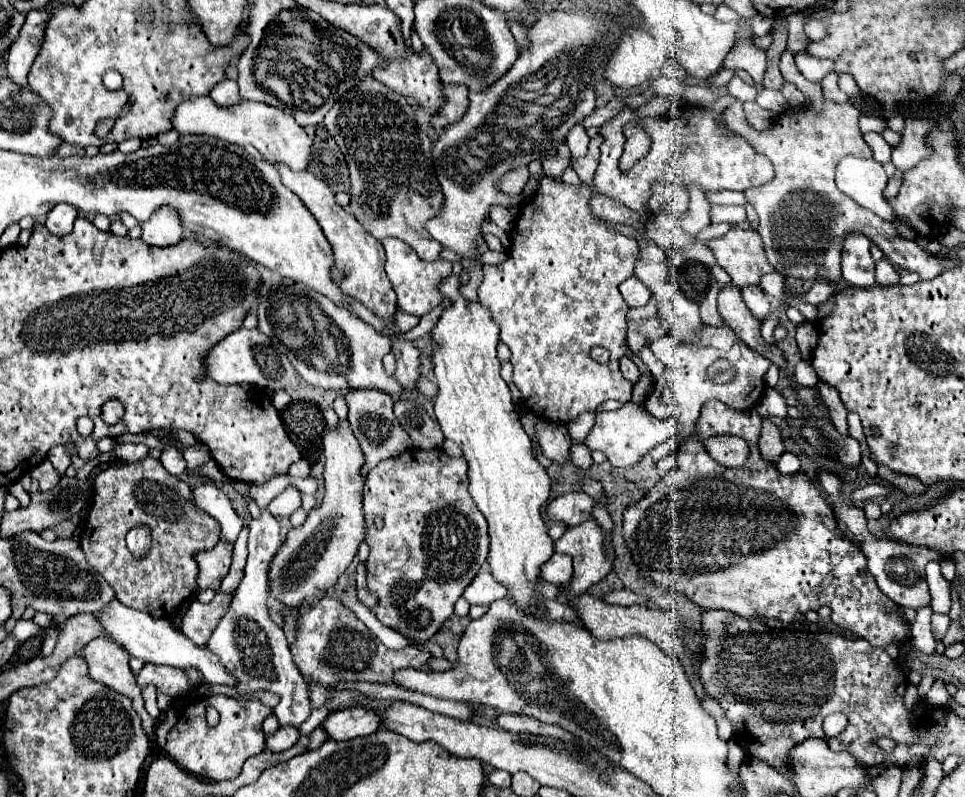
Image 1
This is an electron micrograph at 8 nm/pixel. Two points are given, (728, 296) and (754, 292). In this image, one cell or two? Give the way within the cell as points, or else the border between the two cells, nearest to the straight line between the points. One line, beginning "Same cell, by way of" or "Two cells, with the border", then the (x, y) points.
Two cells, with the border (740, 288), (741, 295), (743, 301), (745, 302), (745, 305), (753, 314), (753, 317), (756, 317), (757, 321), (761, 322)

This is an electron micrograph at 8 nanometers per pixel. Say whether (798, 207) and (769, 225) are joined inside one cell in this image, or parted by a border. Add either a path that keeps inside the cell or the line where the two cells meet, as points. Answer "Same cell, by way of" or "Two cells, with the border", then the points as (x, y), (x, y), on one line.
Same cell, by way of (782, 211)

